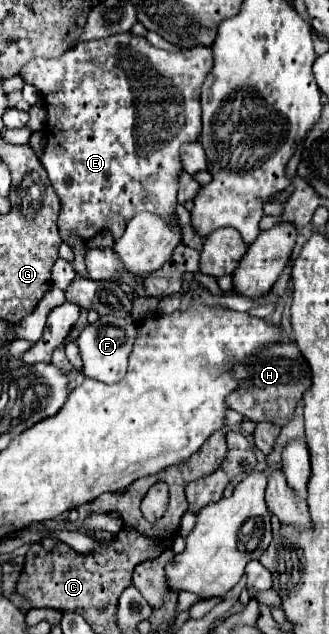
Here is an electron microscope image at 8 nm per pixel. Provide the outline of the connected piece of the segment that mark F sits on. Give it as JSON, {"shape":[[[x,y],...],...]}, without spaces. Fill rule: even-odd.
{"shape":[[[108,314],[92,324],[86,324],[82,328],[80,336],[76,338],[80,356],[84,362],[84,374],[88,378],[96,378],[106,384],[114,384],[114,382],[122,380],[122,376],[126,374],[126,366],[128,366],[130,344],[134,344],[134,332],[136,332],[136,324],[134,324],[132,316],[118,318],[114,314]]]}

